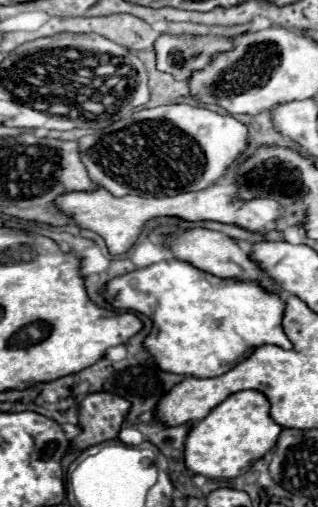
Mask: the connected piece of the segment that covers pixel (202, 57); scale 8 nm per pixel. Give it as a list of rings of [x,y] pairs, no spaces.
[[[160,36],[154,44],[158,70],[170,72],[178,80],[188,80],[192,70],[200,70],[216,52],[232,50],[232,38],[224,36]]]

